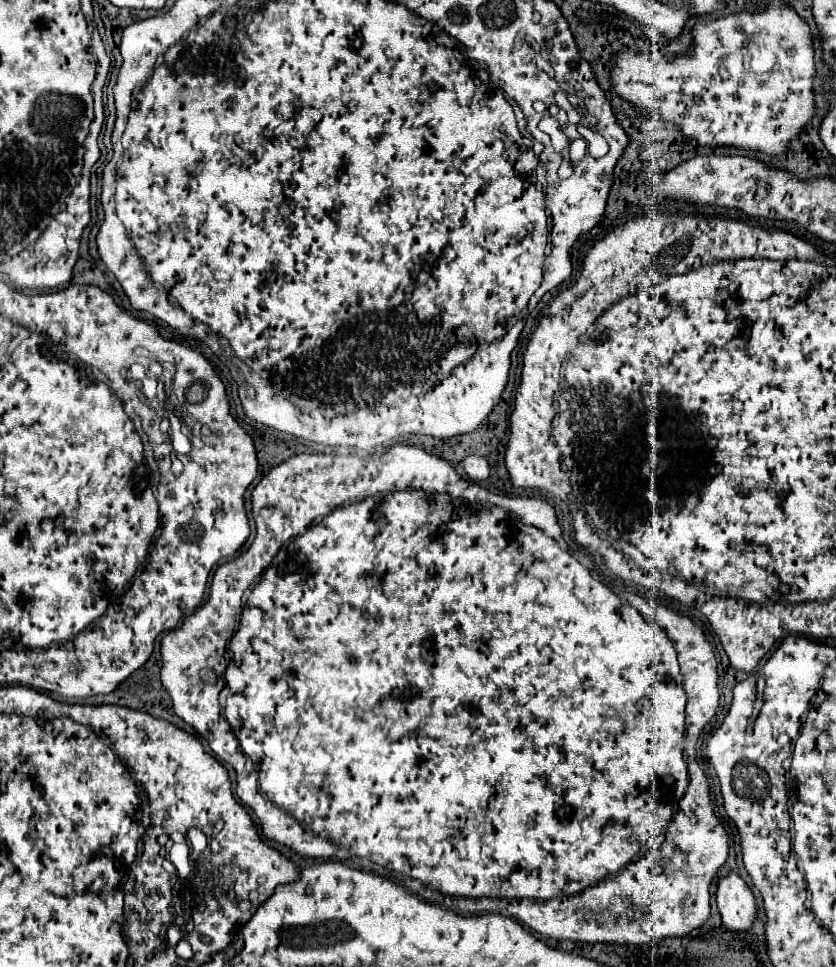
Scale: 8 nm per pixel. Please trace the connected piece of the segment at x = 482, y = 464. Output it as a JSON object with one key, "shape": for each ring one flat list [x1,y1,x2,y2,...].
{"shape":[[467,456,463,460,463,470,469,480,477,483,489,478,489,462,483,456]]}

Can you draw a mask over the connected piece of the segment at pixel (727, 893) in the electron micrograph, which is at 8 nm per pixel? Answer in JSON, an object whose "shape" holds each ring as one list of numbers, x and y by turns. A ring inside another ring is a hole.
{"shape":[[735,870,721,876,717,882,717,908,729,930,747,932,755,922,755,898]]}

